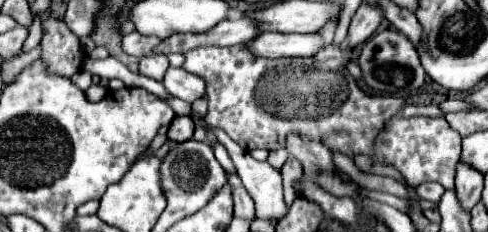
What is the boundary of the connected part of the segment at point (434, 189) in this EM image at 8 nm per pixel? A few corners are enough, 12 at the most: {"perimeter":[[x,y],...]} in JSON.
{"perimeter":[[421,183],[417,195],[439,201],[443,189],[439,183]]}

